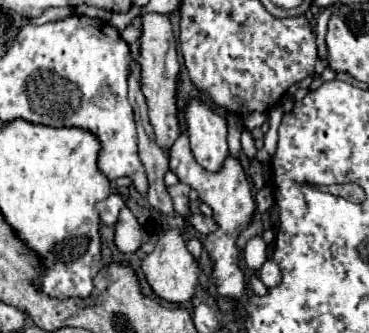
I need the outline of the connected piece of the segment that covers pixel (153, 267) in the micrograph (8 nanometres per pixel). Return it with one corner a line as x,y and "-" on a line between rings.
168,230
156,244
154,252
146,254
146,258
140,264
140,270
144,274
144,278
148,280
152,292
166,300
166,302
174,302
174,304
182,304
188,302
194,296
194,288
198,284
198,276
200,276
200,264
198,260
188,252
186,248
186,240
182,236
180,230

